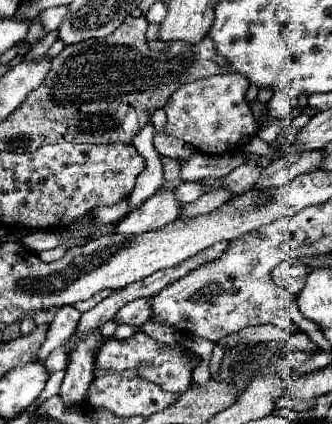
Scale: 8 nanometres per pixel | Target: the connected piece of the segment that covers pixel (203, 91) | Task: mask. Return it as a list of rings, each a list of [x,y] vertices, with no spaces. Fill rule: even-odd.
[[[240,73],[212,75],[196,83],[188,83],[168,99],[168,123],[164,133],[192,145],[206,155],[232,155],[242,139],[250,139],[258,133],[260,125],[246,103],[246,91],[250,81]]]

